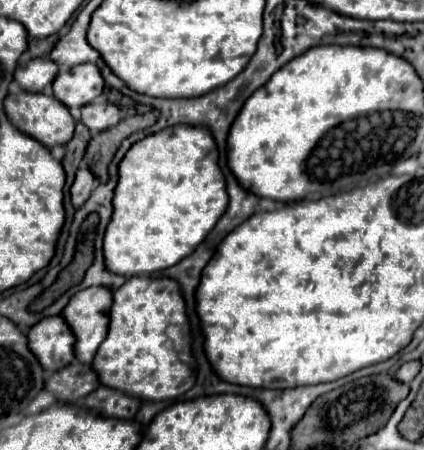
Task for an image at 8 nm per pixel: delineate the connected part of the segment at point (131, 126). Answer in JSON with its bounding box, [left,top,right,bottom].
[86,115,150,183]

